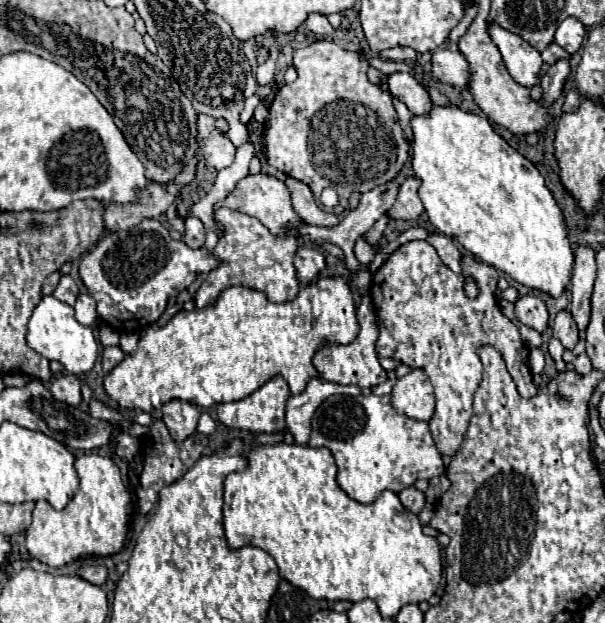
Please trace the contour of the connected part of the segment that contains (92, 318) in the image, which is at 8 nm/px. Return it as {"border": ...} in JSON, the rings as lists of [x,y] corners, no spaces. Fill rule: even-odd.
{"border":[[[80,294],[76,304],[74,304],[74,310],[76,310],[76,320],[84,326],[94,326],[96,320],[98,320],[98,312],[96,312],[96,302],[90,294]]]}

